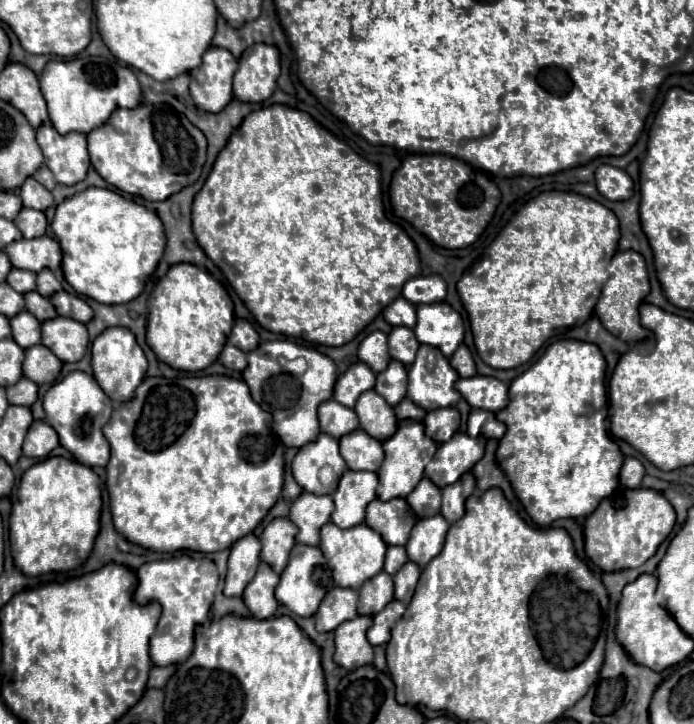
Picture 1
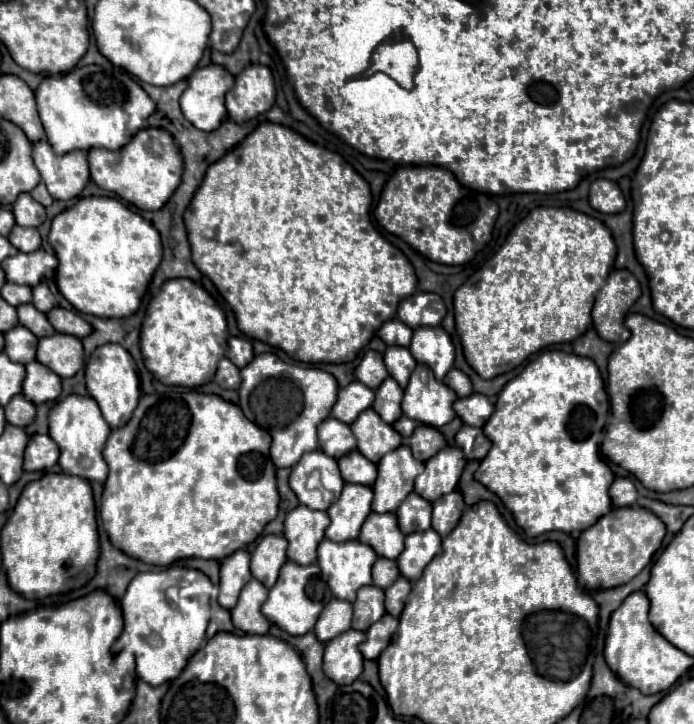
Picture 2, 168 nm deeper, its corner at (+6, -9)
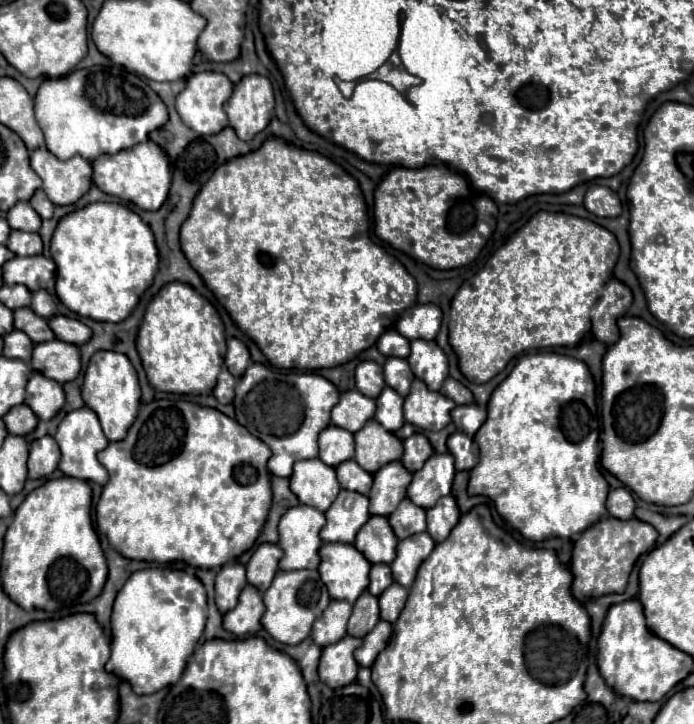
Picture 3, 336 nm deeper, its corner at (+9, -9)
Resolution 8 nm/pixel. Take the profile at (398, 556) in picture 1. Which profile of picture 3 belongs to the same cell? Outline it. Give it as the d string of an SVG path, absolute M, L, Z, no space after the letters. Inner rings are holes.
M384 564L372 566L368 592L374 594L374 596L380 596L390 584L392 584L392 570L390 570L390 566L384 566Z

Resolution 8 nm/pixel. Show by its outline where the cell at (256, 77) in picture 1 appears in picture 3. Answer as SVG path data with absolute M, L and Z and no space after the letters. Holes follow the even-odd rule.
M250 74L242 78L228 102L224 104L230 126L236 130L238 138L252 140L258 132L266 128L274 110L274 90L266 76Z

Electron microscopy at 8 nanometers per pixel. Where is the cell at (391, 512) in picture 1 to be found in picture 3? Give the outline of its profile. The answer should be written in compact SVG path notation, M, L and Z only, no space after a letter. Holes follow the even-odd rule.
M370 516L370 520L360 528L360 534L356 534L354 546L372 562L384 562L390 564L396 558L396 546L398 538L392 534L392 528L388 526L386 516Z

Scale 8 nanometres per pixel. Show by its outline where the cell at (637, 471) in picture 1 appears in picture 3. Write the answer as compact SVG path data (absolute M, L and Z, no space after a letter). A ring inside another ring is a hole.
M614 488L610 490L608 494L608 512L610 516L614 518L620 518L620 520L628 520L634 516L634 498L630 494L628 488Z

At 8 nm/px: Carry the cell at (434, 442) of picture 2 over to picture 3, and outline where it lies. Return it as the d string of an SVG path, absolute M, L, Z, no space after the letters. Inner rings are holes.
M412 434L410 438L404 440L404 456L402 456L402 464L410 470L416 472L420 470L420 466L424 466L424 462L434 454L432 444L428 442L428 438L424 434Z

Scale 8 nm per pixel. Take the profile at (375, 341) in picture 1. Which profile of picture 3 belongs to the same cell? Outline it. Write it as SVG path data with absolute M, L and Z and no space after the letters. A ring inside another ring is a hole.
M372 360L360 362L358 368L356 368L356 388L362 394L368 394L370 398L378 398L380 390L384 388L382 366L372 362Z

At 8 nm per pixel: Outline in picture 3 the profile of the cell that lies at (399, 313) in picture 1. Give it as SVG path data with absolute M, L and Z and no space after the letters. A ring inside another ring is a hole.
M386 330L380 338L378 338L378 350L384 356L398 356L398 358L406 358L410 354L410 342L408 338L404 338L398 330Z

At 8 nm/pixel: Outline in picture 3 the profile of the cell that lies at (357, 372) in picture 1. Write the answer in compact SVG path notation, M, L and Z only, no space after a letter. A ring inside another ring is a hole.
M346 390L340 396L340 402L332 408L332 424L356 432L374 416L374 410L376 402L372 398L360 394L360 390Z

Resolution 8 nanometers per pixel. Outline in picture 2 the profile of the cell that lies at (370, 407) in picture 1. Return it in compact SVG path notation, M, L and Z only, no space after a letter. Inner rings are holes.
M367 410L367 414L359 416L359 422L351 426L357 438L357 450L371 462L379 462L383 454L399 448L403 444L403 436L389 424L385 424L375 410Z

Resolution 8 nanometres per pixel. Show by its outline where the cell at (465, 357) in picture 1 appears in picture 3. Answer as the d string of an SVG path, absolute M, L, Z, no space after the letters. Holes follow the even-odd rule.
M450 376L444 380L444 386L440 388L440 392L446 398L452 398L456 404L472 404L474 402L472 392L462 382L458 382L456 378L450 378Z

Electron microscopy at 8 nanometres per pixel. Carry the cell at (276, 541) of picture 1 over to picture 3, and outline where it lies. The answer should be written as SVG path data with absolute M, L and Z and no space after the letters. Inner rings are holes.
M264 542L260 544L250 562L246 564L246 578L252 586L256 586L260 592L268 590L268 586L272 584L272 578L278 570L278 562L282 558L282 548L278 544L270 544Z

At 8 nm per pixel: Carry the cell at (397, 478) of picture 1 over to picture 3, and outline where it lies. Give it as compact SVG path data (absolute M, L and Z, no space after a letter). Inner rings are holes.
M400 460L388 462L374 474L374 484L370 490L370 514L388 516L404 500L406 488L412 480L412 472L404 470Z

